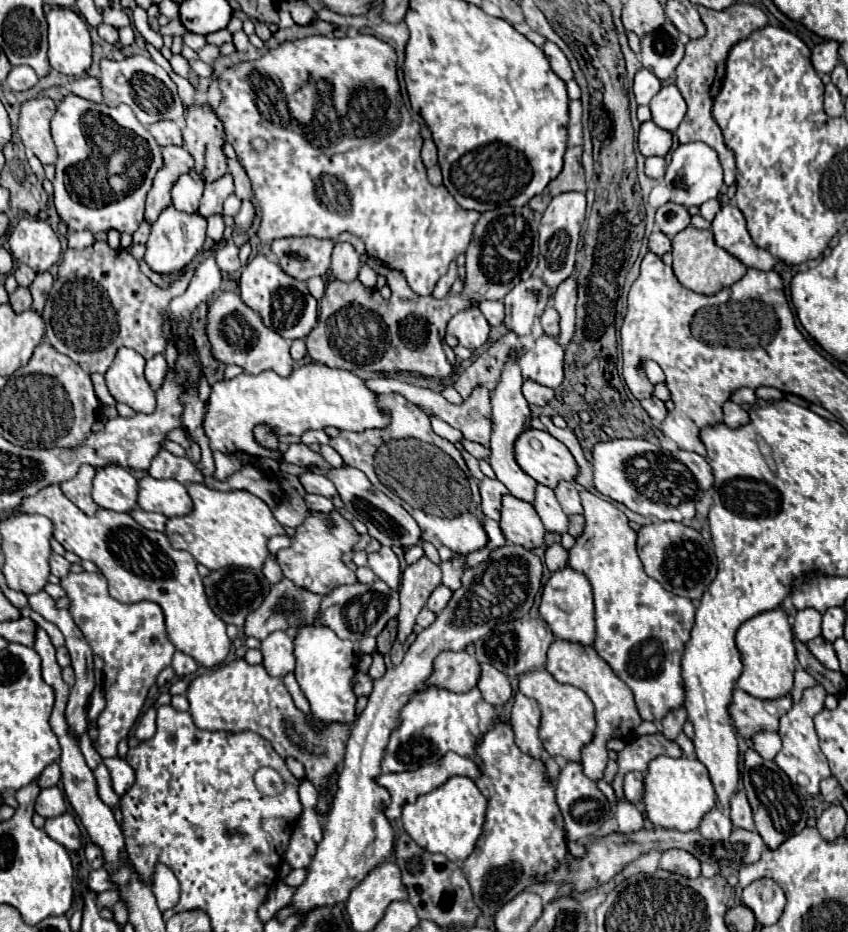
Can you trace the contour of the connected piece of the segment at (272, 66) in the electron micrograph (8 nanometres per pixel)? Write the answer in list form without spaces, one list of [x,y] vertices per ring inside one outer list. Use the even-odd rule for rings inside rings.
[[[361,33],[357,37],[341,39],[315,35],[285,41],[257,61],[239,61],[221,71],[217,83],[223,101],[215,113],[223,123],[227,141],[237,151],[237,161],[251,179],[253,197],[259,201],[261,209],[257,237],[263,243],[299,235],[337,239],[339,233],[347,231],[365,243],[369,257],[383,261],[389,269],[401,271],[415,293],[429,295],[447,273],[449,263],[459,253],[465,253],[481,213],[461,209],[443,185],[433,187],[427,181],[425,165],[419,155],[423,145],[419,123],[411,119],[409,110],[401,104],[399,85],[363,85],[353,77],[341,81],[341,75],[367,75],[365,69],[395,69],[395,63],[395,49],[375,35]],[[321,111],[327,111],[327,123],[321,121]],[[255,137],[265,139],[265,151],[255,151],[251,147]]]

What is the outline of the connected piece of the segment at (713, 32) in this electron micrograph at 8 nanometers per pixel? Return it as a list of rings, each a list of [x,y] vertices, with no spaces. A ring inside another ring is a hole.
[[[733,3],[729,9],[723,9],[723,11],[713,11],[713,9],[701,7],[701,21],[707,27],[705,35],[699,37],[699,39],[691,39],[685,45],[685,57],[683,57],[683,61],[675,69],[675,75],[677,75],[675,85],[677,85],[679,93],[683,95],[683,99],[687,103],[687,115],[685,115],[683,123],[677,129],[677,137],[679,137],[679,143],[703,141],[711,149],[715,149],[717,155],[719,155],[721,167],[725,171],[725,185],[731,187],[735,183],[735,157],[733,157],[733,153],[723,143],[721,129],[715,123],[713,115],[711,115],[711,105],[713,105],[715,95],[723,87],[725,61],[727,61],[727,55],[729,55],[731,47],[735,43],[747,39],[753,31],[763,29],[767,25],[767,15],[759,7],[755,7],[755,5]]]

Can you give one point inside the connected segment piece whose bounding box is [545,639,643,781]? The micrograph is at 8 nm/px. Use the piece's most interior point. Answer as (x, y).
(615, 711)

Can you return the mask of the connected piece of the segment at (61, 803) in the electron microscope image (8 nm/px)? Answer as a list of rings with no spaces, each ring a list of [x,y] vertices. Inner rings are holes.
[[[49,787],[49,789],[43,789],[37,797],[37,805],[35,805],[35,811],[43,817],[59,817],[67,811],[65,807],[65,799],[61,795],[61,791],[57,787]]]

